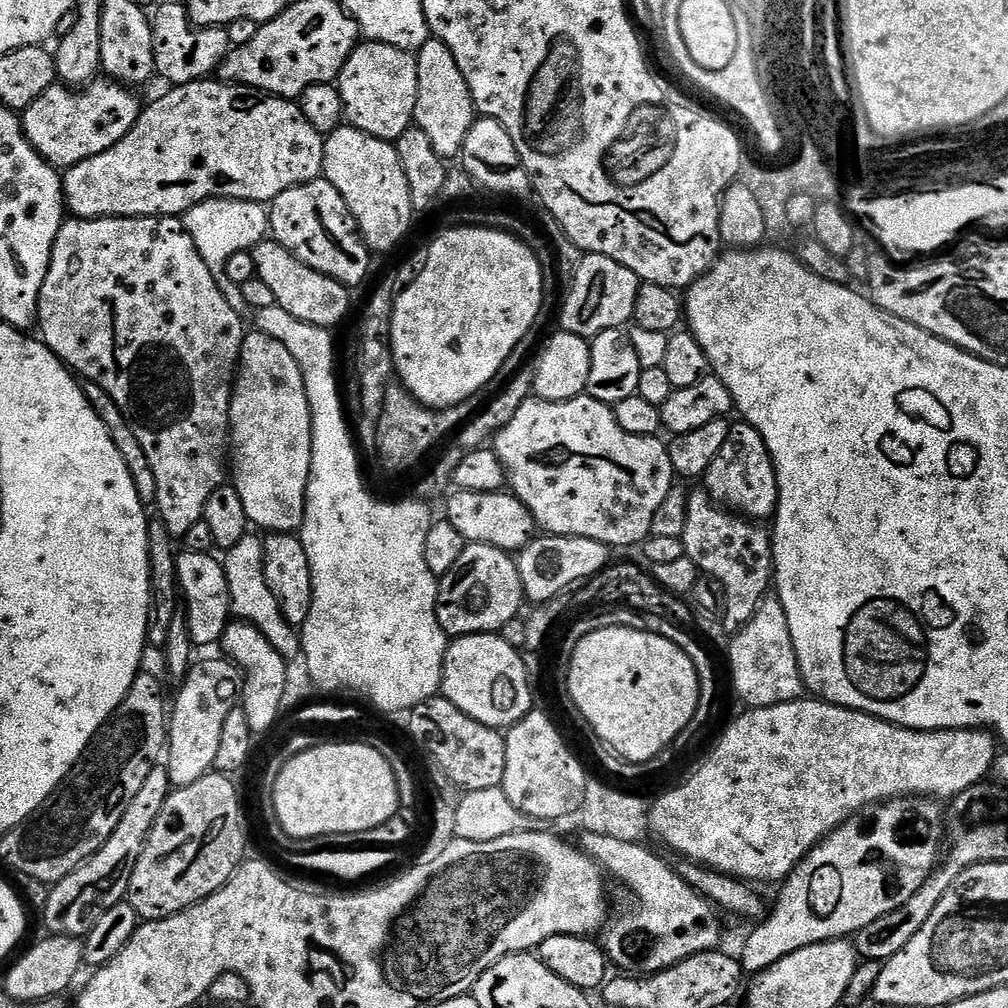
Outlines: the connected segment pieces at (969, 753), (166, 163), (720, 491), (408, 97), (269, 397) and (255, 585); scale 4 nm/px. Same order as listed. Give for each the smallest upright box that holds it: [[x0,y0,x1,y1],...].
[[650,698,998,882],[63,78,325,220],[702,422,780,522],[338,42,418,142],[228,330,312,534],[222,535,302,662]]

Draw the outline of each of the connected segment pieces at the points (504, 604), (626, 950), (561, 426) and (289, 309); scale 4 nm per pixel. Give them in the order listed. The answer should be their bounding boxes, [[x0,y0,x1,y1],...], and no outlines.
[[436,544,526,637],[578,832,721,976],[494,394,674,550],[251,238,350,330]]

